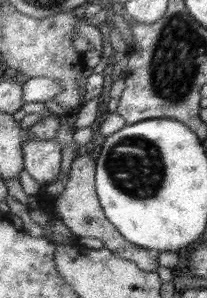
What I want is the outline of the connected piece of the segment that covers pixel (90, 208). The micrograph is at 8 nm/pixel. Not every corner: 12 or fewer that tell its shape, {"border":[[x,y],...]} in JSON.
{"border":[[80,151],[62,192],[38,193],[77,239],[97,238],[113,256],[155,272],[154,254],[127,242],[105,218],[96,163]]}

